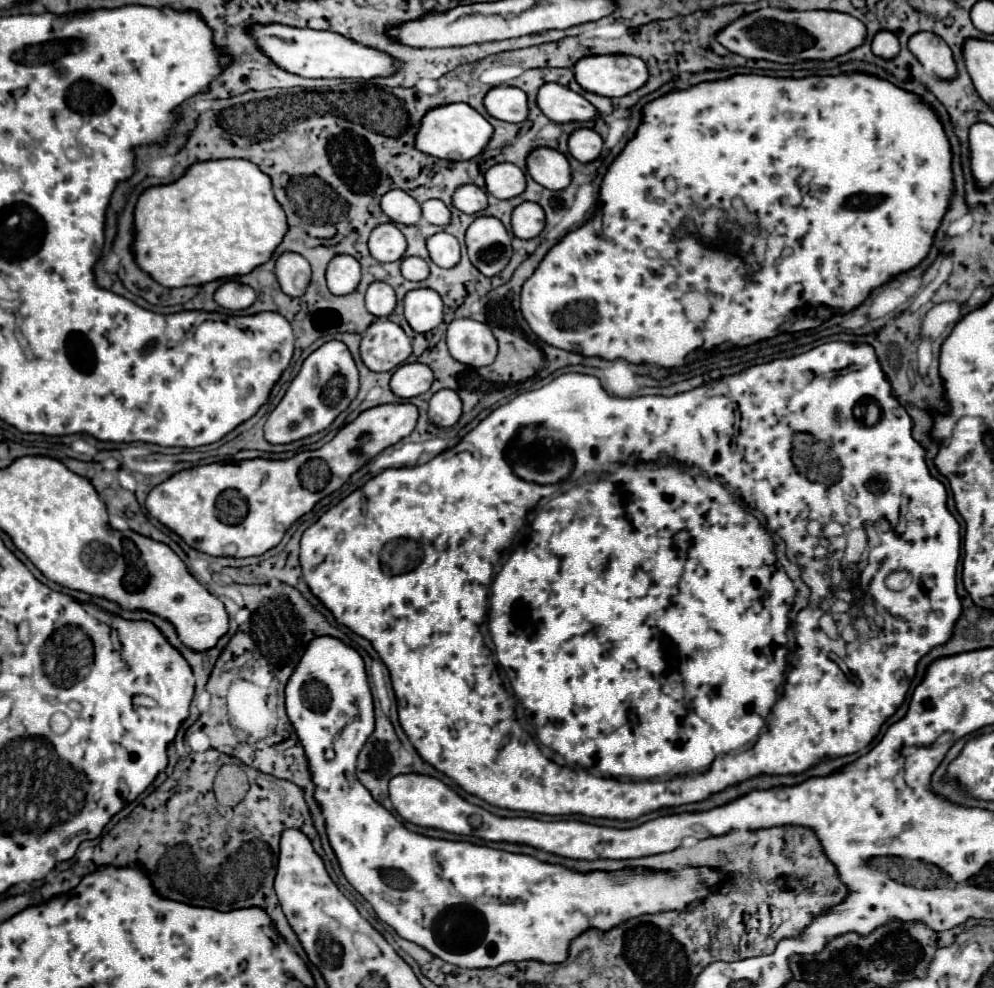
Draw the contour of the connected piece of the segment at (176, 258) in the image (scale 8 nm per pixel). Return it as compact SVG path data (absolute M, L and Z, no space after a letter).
M245 159L193 163L177 181L145 189L133 209L133 245L139 267L163 287L203 285L223 277L245 275L269 261L287 231L285 213L273 197L271 179Z

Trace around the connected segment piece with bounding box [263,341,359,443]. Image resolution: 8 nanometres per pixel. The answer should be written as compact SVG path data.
M327 341L315 349L301 365L301 371L291 381L287 393L279 405L269 413L265 421L265 439L269 443L291 443L313 433L323 431L333 423L333 419L349 407L359 391L359 371L357 365L341 341Z

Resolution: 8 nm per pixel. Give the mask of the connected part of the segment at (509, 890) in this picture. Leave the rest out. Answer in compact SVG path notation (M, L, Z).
M321 635L307 645L303 659L285 687L285 707L309 759L317 785L315 799L323 809L327 837L345 879L399 937L417 943L447 963L471 969L499 967L527 959L563 963L563 959L567 959L567 943L587 931L587 927L607 931L607 927L615 927L615 923L623 923L623 919L633 919L635 915L679 911L679 907L687 907L687 903L695 903L695 899L703 899L703 895L711 891L711 887L703 887L703 883L719 883L719 875L715 875L711 867L683 867L683 871L675 871L675 875L659 875L659 871L615 871L615 875L589 871L583 875L563 865L543 863L533 855L509 853L469 841L425 837L405 829L381 803L375 803L355 775L357 755L373 733L373 697L361 655L337 637Z

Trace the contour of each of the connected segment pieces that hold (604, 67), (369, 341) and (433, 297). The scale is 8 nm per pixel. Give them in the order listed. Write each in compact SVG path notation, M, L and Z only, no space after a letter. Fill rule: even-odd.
M589 55L573 67L577 83L595 95L623 97L647 83L647 65L633 55Z
M387 317L369 325L361 339L361 359L371 371L391 371L411 355L411 339Z
M413 289L405 295L405 319L417 333L427 333L443 321L443 301L437 291Z

